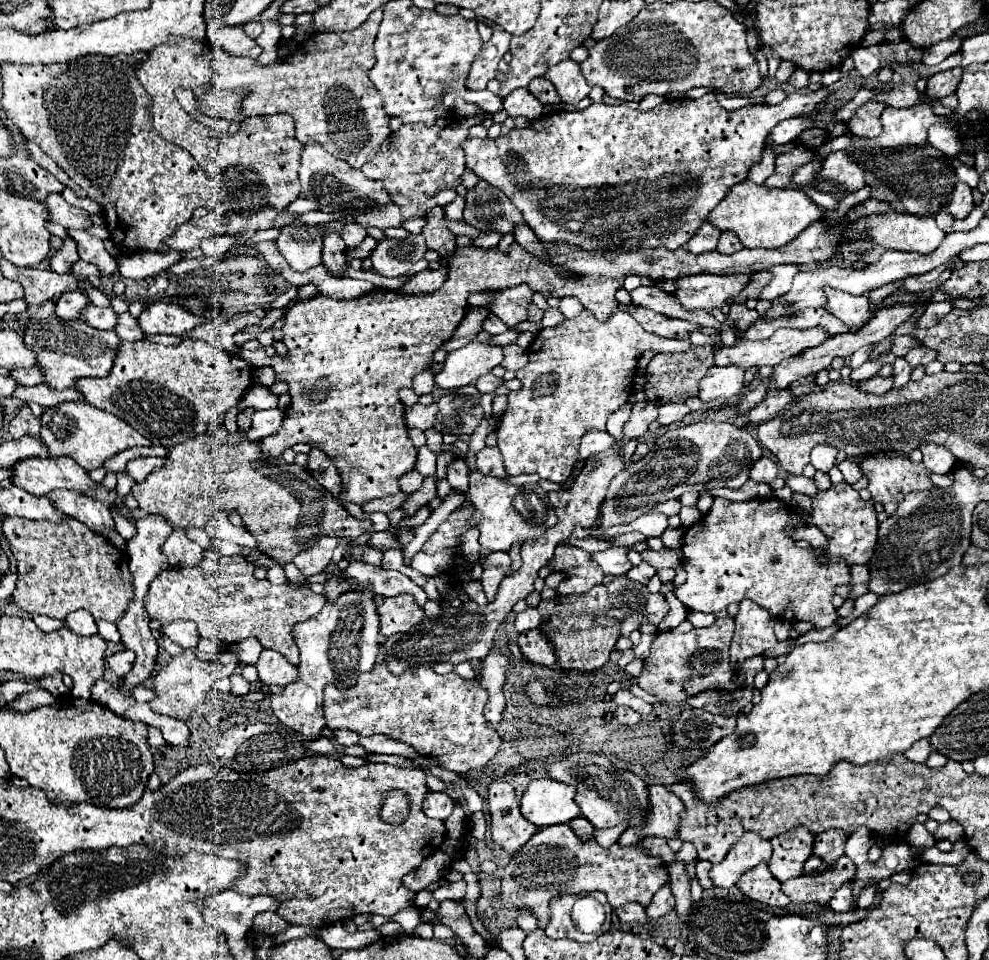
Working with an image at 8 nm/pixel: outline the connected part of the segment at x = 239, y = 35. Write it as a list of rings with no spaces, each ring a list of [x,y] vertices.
[[[219,19],[207,21],[207,39],[213,47],[221,47],[235,55],[247,55],[247,57],[259,57],[261,47],[255,43],[255,39],[247,37],[243,27],[231,27]]]

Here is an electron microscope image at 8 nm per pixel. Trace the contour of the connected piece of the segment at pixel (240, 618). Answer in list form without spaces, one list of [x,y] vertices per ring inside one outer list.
[[[203,551],[203,561],[195,569],[169,569],[161,571],[149,587],[147,595],[147,613],[151,619],[161,621],[163,625],[177,621],[177,619],[189,619],[197,625],[199,635],[203,639],[211,639],[215,643],[239,643],[241,639],[255,637],[261,641],[265,649],[275,649],[281,655],[287,657],[291,665],[299,665],[299,649],[291,637],[291,629],[299,621],[307,621],[315,613],[319,613],[325,605],[325,595],[315,595],[311,589],[293,589],[289,585],[273,585],[267,579],[259,581],[253,577],[253,565],[243,555],[231,555],[231,557],[215,557],[215,551]]]

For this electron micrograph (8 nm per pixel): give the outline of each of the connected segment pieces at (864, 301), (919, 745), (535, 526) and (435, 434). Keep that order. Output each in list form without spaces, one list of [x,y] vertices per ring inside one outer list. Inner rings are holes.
[[[831,287],[825,289],[825,295],[827,295],[827,303],[823,309],[839,317],[845,325],[859,329],[865,323],[867,313],[869,313],[869,295],[855,297],[855,295],[849,295]]]
[[[919,739],[919,741],[915,741],[915,743],[911,745],[911,749],[907,749],[903,755],[905,755],[909,761],[925,763],[925,759],[927,759],[927,755],[929,755],[931,751],[933,751],[933,749],[931,749],[929,739]]]
[[[481,471],[471,473],[469,477],[469,501],[477,511],[481,511],[479,529],[479,543],[493,551],[509,551],[513,541],[527,541],[539,537],[543,529],[555,525],[555,509],[551,509],[551,501],[547,501],[547,493],[541,489],[539,483],[529,483],[527,487],[507,485],[495,477],[483,475]]]
[[[431,427],[431,429],[425,431],[425,435],[427,435],[427,447],[429,447],[431,451],[439,453],[439,451],[441,451],[441,443],[443,443],[443,433]]]

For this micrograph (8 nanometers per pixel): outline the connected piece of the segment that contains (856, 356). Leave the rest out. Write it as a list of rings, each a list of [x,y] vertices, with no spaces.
[[[874,344],[862,347],[851,356],[851,369],[861,366],[868,360],[869,352],[872,350],[873,346]]]

